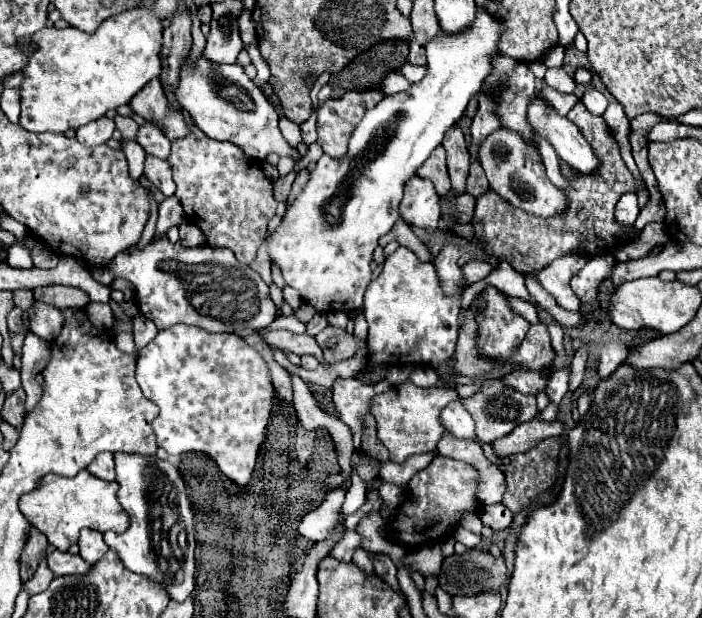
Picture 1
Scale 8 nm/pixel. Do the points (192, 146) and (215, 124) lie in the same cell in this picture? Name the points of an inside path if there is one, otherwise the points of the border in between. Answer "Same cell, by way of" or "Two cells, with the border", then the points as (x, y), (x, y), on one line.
Two cells, with the border (181, 109), (187, 110), (187, 113), (191, 114), (195, 127), (202, 130), (207, 137), (214, 140), (231, 142), (244, 152)

